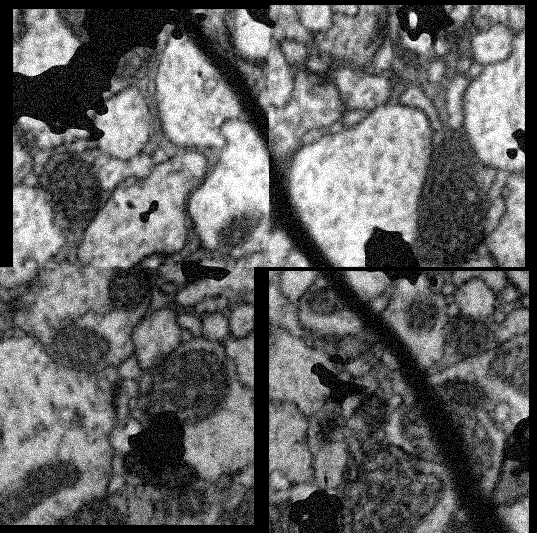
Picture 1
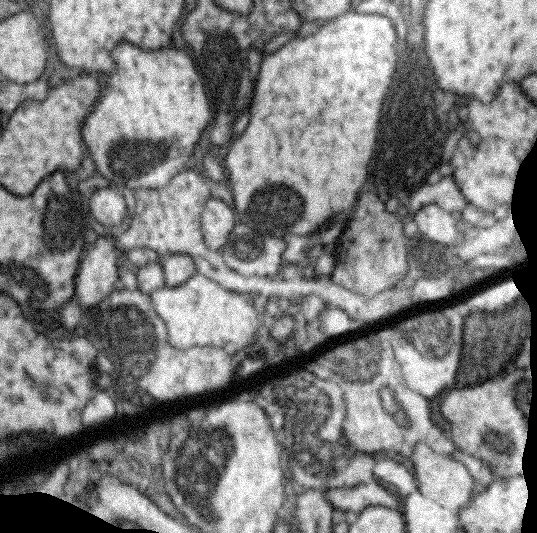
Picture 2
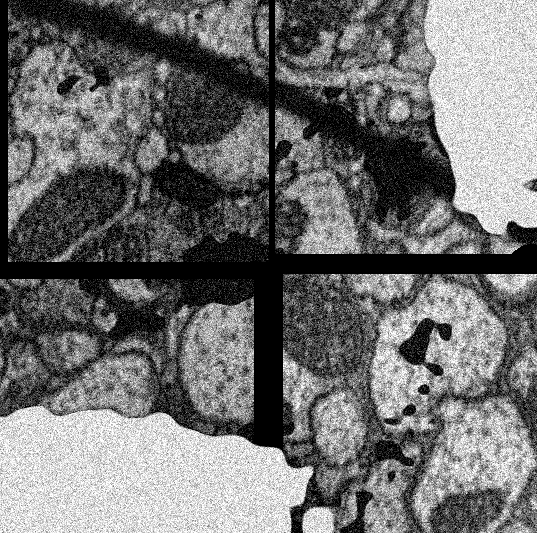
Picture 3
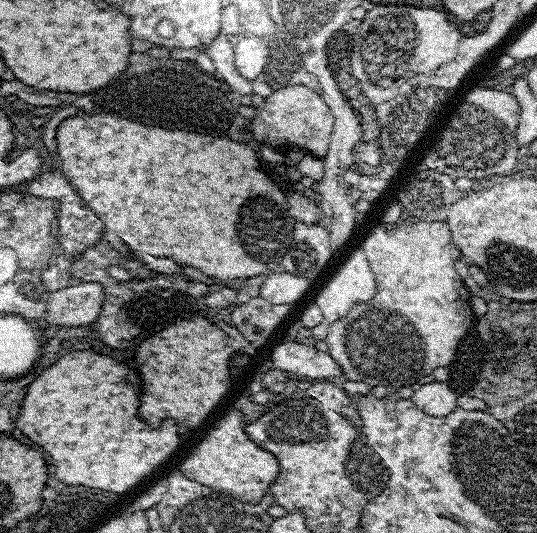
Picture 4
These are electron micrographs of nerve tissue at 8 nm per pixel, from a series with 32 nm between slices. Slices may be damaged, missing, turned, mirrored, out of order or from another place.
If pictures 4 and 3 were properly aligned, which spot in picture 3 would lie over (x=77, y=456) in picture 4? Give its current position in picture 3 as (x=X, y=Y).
(x=404, y=330)

